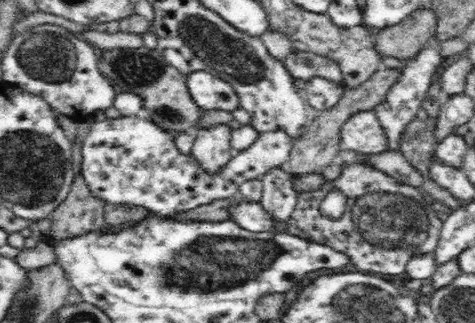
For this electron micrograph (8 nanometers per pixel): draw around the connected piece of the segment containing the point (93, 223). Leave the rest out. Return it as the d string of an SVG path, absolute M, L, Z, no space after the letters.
M75 178L65 201L52 214L51 239L104 229L104 211L104 204L90 194L85 180Z

